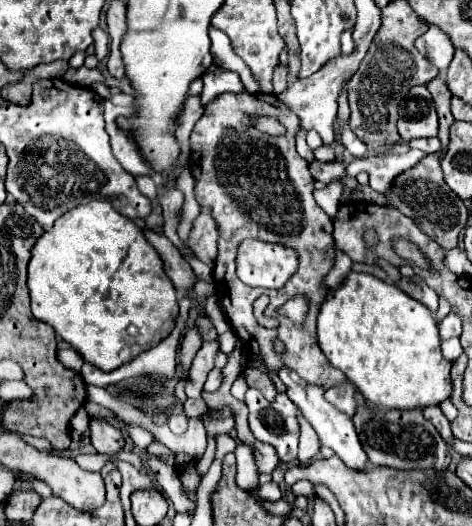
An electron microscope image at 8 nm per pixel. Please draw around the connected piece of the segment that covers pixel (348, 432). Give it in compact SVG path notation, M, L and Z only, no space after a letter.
M283 368L283 370L279 372L279 378L281 378L281 382L287 386L287 396L291 398L291 402L301 410L301 414L307 418L307 422L309 422L309 424L313 426L313 430L317 432L317 436L319 436L319 440L321 440L321 446L331 448L331 450L347 464L347 468L357 470L357 472L367 470L367 454L363 452L363 446L361 446L361 442L359 442L359 438L357 438L357 432L355 432L355 426L351 424L351 420L349 420L343 412L339 412L337 408L333 408L331 404L325 402L325 398L323 398L323 388L307 384L307 382L301 380L293 370L287 370L287 368Z

